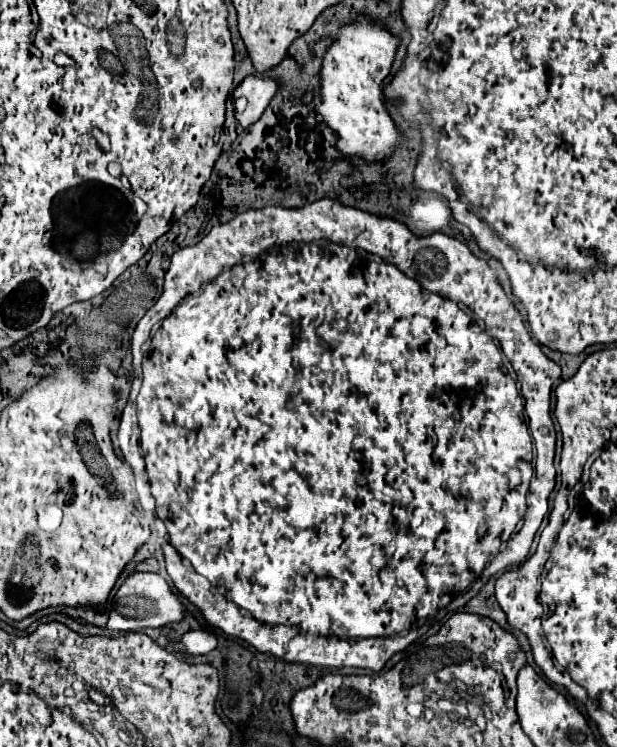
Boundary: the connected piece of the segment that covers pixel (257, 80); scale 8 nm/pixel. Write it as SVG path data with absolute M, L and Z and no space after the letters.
M248 75L236 89L234 89L234 99L246 97L248 107L236 115L238 123L242 127L248 127L260 119L264 109L268 107L270 99L276 95L280 87L280 81L274 77L262 77L262 75Z

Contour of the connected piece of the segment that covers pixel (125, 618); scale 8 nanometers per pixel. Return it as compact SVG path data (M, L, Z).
M130 573L114 595L114 609L108 615L110 631L138 631L144 627L164 627L182 619L184 607L158 573Z

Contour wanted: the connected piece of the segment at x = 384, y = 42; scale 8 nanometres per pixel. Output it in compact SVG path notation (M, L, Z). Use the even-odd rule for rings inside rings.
M360 19L340 29L340 37L336 39L336 43L330 45L324 57L322 105L318 107L318 113L324 117L328 127L332 127L340 135L338 149L344 155L362 155L364 159L384 159L392 155L392 149L396 149L402 141L402 135L398 133L392 117L386 111L380 87L380 83L390 73L398 41L400 39L388 33L380 23Z

